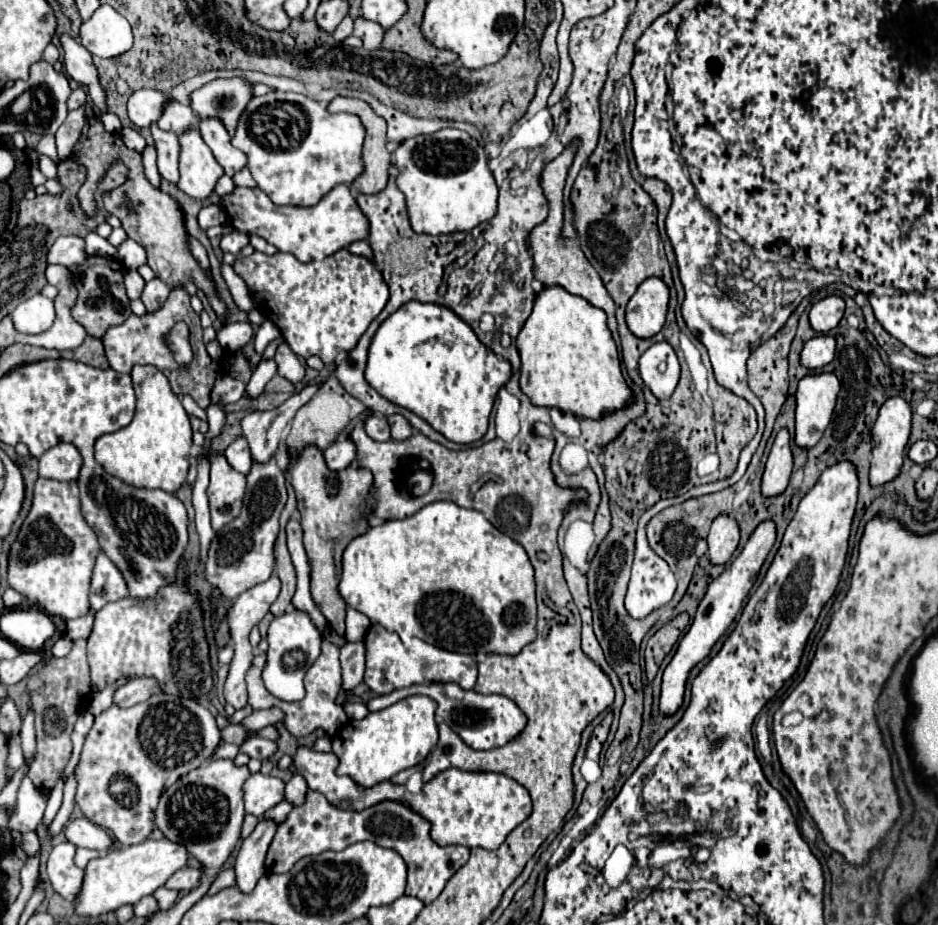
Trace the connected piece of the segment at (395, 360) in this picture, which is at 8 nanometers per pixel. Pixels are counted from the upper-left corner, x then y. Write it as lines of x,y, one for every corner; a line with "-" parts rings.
410,301
382,321
368,349
364,377
382,397
430,423
454,443
482,439
494,399
512,375
512,365
486,349
470,325
444,305

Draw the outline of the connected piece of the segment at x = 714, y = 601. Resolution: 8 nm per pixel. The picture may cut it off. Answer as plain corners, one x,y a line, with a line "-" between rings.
764,521
756,527
756,531
752,533
752,537
748,539
748,543
744,545
742,553
724,569
724,573
720,577
716,577
710,585
708,585
708,591
704,595
704,599
700,601
698,605
698,611
694,615
694,621
688,629
688,633
682,637
672,661
668,663
668,667
664,669
664,677
662,677
662,695
660,695
660,705
658,705
658,711
660,715
664,717
670,717
674,715
680,705
684,703
684,691
686,691
686,681
688,681
688,675
690,671
704,659
710,655
714,643
728,631
728,627
732,625
736,613
742,609
742,603
746,599
746,595
750,593
756,577
758,577
758,571
768,555
768,551
772,549
776,541
776,527
772,521

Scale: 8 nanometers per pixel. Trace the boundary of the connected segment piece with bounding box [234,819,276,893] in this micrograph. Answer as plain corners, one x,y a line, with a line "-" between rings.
260,819
254,833
242,841
242,847
236,855
234,873
236,873
236,887
242,893
250,893
258,879
266,873
264,871
264,857
270,847
270,841
276,833
276,825
272,821

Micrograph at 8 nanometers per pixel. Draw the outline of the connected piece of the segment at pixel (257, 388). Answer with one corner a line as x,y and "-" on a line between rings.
270,359
270,361
262,361
254,373
252,373
252,379
250,383
246,385
246,395
248,397
258,397
262,395
266,383
272,379
272,375
276,375
276,363

